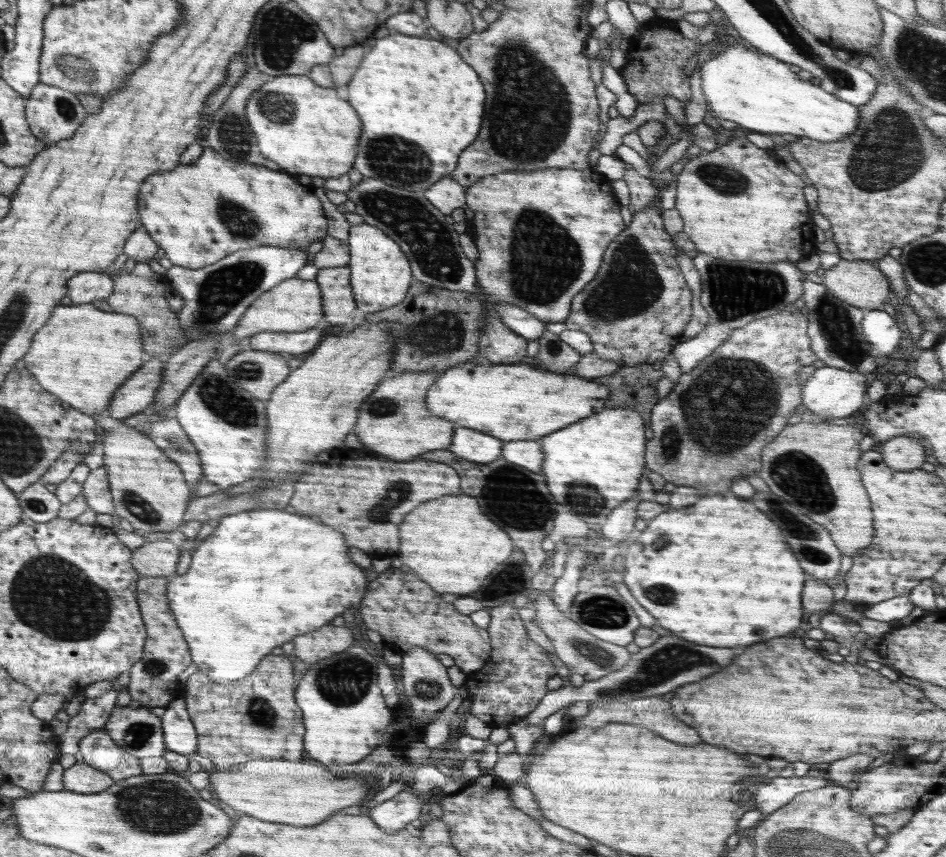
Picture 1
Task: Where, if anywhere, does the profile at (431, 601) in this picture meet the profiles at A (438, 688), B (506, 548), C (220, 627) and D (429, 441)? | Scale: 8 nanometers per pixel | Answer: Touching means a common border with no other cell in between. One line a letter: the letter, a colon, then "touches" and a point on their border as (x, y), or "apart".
A: touches (421, 647)
B: touches (426, 582)
C: touches (363, 596)
D: apart

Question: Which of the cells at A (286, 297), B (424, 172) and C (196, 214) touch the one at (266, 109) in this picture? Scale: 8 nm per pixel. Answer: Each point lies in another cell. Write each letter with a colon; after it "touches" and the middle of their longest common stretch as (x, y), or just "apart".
A: apart
B: touches (361, 127)
C: touches (289, 173)

